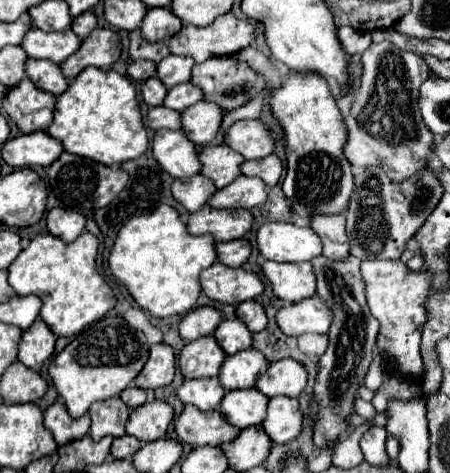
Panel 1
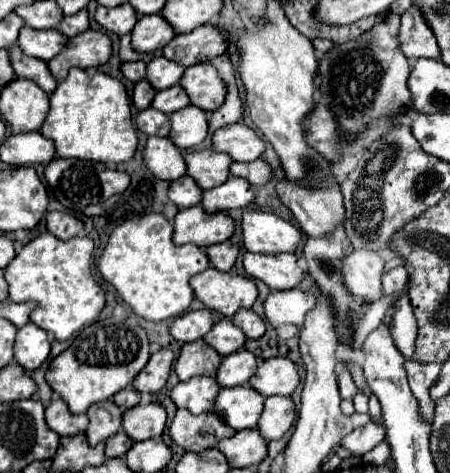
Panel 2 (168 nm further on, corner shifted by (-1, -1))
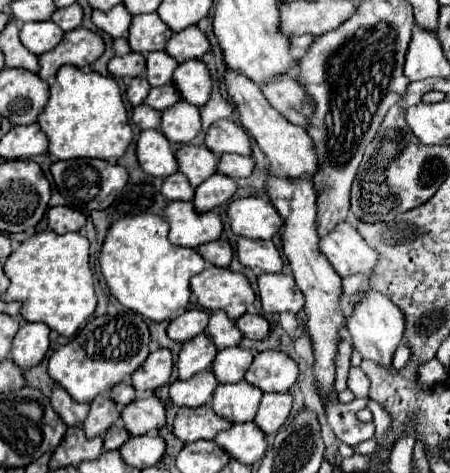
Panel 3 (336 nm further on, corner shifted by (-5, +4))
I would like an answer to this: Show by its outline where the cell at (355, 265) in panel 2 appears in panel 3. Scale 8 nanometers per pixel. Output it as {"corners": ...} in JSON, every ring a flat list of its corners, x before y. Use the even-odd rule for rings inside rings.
{"corners":[[346,222,320,240,320,248,340,278,370,272,378,264,378,252,366,244,358,230]]}

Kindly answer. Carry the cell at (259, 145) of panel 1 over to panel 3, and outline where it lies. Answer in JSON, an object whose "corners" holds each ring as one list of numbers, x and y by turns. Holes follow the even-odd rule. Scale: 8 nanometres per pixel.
{"corners":[[232,120,214,122,210,126,204,142,214,154,226,154,226,152,234,152,234,154,242,154,242,156,252,154,250,136,246,134,246,130,240,124,236,124]]}

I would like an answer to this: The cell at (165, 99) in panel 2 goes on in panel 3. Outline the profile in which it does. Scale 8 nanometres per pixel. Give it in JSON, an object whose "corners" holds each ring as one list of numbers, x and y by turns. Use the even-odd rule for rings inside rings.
{"corners":[[166,84,166,86,158,86,158,88,152,88,148,98,146,98,146,104,158,112,164,112,166,108,170,108,172,104,176,104,180,100,180,94,178,90,174,88,174,84]]}

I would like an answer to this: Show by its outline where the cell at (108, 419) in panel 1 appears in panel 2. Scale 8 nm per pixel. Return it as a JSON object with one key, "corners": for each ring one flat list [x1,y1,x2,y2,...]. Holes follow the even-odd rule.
{"corners":[[102,401,98,405,90,407,90,425,86,429,86,437,90,433,90,445,98,445,100,441,106,441,114,433,120,431,122,423,122,411,112,401]]}

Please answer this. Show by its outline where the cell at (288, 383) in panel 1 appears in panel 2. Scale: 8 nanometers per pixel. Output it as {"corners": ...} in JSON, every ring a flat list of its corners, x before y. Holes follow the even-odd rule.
{"corners":[[270,357,258,365,258,371,248,383,264,397,292,395,300,383,300,375,288,357]]}

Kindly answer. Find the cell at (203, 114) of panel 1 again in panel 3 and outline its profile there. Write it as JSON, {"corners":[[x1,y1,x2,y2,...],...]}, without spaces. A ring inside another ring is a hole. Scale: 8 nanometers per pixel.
{"corners":[[180,100,162,112,162,132,172,144,188,144,202,132,200,108]]}

